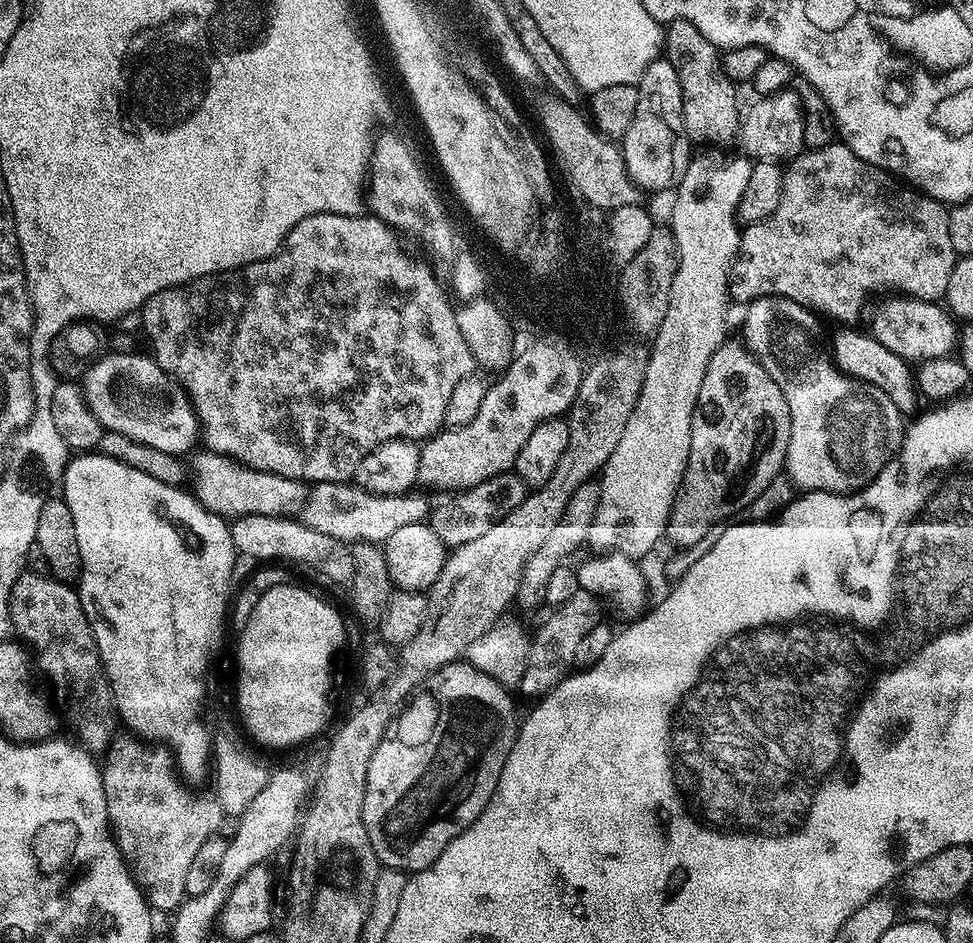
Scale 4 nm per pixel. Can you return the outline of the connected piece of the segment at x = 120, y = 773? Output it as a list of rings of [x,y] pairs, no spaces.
[[[117,734],[112,737],[112,743],[108,745],[102,759],[108,823],[124,863],[143,891],[144,899],[157,913],[175,913],[186,899],[184,891],[186,874],[190,874],[190,862],[194,862],[204,844],[220,832],[220,823],[226,820],[224,810],[215,795],[199,796],[183,784],[185,781],[174,763],[173,753],[167,747],[142,740],[135,734]]]

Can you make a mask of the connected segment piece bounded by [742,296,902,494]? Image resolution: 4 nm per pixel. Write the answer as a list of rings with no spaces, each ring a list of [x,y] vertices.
[[[759,296],[757,300],[747,301],[745,308],[748,309],[744,312],[743,341],[762,366],[769,372],[774,382],[778,384],[779,389],[782,390],[782,394],[785,395],[786,403],[790,410],[790,438],[786,463],[786,476],[788,474],[789,477],[787,476],[787,479],[791,481],[797,489],[803,490],[804,492],[843,492],[847,494],[864,487],[865,484],[868,484],[869,481],[888,464],[894,454],[894,449],[898,444],[898,437],[902,432],[902,423],[900,424],[900,420],[902,420],[901,412],[894,406],[894,402],[890,402],[890,398],[881,388],[872,388],[868,384],[861,384],[859,380],[854,380],[852,377],[844,375],[825,353],[824,357],[823,354],[812,345],[812,340],[804,333],[803,326],[800,325],[798,321],[792,320],[794,305],[788,297]]]

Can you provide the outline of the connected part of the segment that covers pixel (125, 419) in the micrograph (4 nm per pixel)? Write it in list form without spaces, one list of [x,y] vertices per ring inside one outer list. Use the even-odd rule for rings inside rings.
[[[101,355],[82,377],[84,397],[105,430],[183,457],[197,447],[196,435],[202,432],[192,399],[180,380],[164,372],[151,355],[140,355]]]

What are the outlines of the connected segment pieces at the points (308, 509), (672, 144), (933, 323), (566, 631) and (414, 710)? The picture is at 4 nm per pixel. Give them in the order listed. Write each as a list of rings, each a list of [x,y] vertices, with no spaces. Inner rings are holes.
[[[352,482],[318,484],[311,489],[310,499],[304,507],[302,519],[306,526],[322,530],[347,544],[357,541],[382,544],[395,530],[409,524],[423,523],[430,514],[427,498],[409,490],[402,495],[375,495]]]
[[[658,58],[642,74],[638,85],[638,110],[634,112],[634,122],[624,131],[622,151],[628,176],[642,190],[664,192],[675,189],[680,179],[686,174],[690,159],[690,141],[686,134],[684,115],[682,114],[682,86],[678,82],[678,70],[666,58]]]
[[[900,298],[900,301],[890,301],[888,308],[892,311],[892,317],[874,317],[870,332],[878,342],[882,342],[882,346],[886,346],[904,360],[919,362],[930,358],[942,358],[957,347],[957,321],[939,303]]]
[[[579,591],[570,598],[570,602],[559,605],[544,620],[544,625],[536,632],[536,637],[530,640],[528,645],[528,664],[522,674],[522,682],[519,691],[525,692],[531,698],[547,696],[552,689],[557,688],[569,675],[570,669],[576,663],[578,654],[578,642],[582,642],[585,634],[590,634],[594,626],[602,622],[600,616],[601,597],[593,592]]]
[[[457,662],[442,666],[424,681],[422,687],[404,705],[404,711],[396,717],[394,723],[386,730],[374,758],[370,760],[370,770],[366,774],[366,794],[362,802],[362,822],[366,826],[366,834],[370,834],[370,842],[374,846],[374,854],[384,868],[395,868],[405,874],[415,874],[426,870],[446,850],[446,846],[458,834],[465,832],[486,810],[494,790],[498,786],[498,778],[502,774],[502,766],[506,766],[506,758],[510,758],[512,747],[516,741],[518,719],[516,720],[516,704],[512,701],[513,693],[504,688],[490,674],[478,670],[473,664]]]

